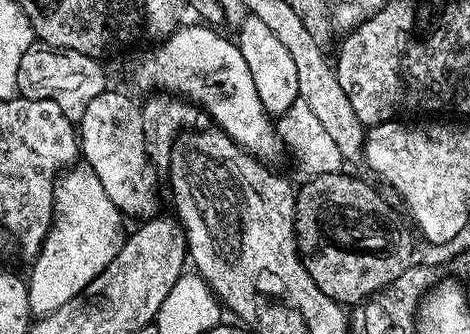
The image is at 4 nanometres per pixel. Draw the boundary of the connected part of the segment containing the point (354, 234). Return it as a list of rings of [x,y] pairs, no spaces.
[[[322,174],[299,186],[296,248],[322,295],[330,295],[342,306],[356,307],[412,268],[413,230],[404,226],[395,207],[378,190],[346,174]]]

